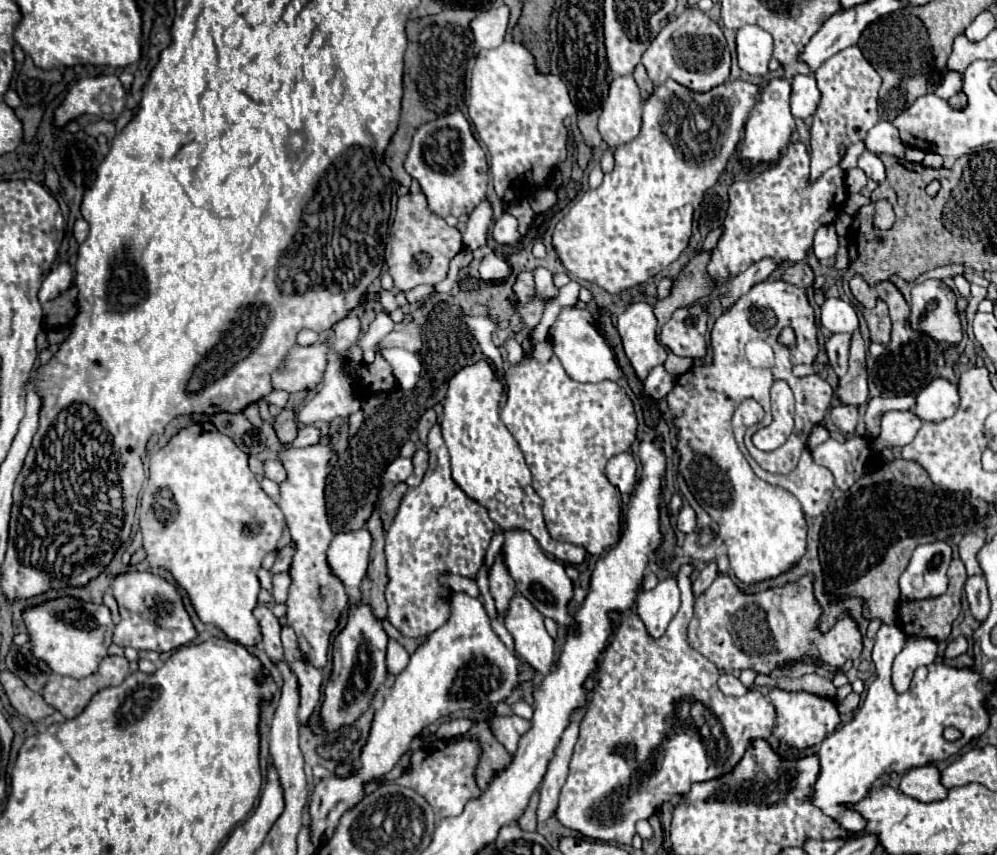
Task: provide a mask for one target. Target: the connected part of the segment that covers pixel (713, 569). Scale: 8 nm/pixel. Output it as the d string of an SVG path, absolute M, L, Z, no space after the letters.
M708 563L708 565L698 573L696 581L692 583L692 591L694 591L696 597L700 597L700 595L702 595L702 593L712 585L712 581L716 579L716 573L718 573L716 563Z

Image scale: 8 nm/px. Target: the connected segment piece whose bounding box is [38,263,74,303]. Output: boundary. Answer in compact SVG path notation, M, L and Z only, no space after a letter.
M60 263L56 269L52 269L44 283L42 283L42 289L38 293L38 299L40 303L46 303L54 297L58 297L62 291L70 289L74 285L74 275L72 275L72 267L68 263Z

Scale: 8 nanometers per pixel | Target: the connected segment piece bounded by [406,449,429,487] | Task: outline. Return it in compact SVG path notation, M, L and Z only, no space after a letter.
M418 449L416 453L414 453L414 457L412 457L412 463L414 463L414 471L412 471L412 475L406 479L406 483L410 485L410 487L414 487L414 485L420 485L420 481L422 481L422 477L424 477L424 471L426 471L426 467L428 467L428 453L426 453L426 449Z

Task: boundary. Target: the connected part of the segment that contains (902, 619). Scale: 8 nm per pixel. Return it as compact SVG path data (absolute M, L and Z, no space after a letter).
M954 559L954 561L950 563L948 579L950 579L950 585L948 585L948 591L946 591L944 595L938 595L938 597L932 597L932 599L922 599L922 601L900 603L896 625L898 625L906 635L930 637L930 639L936 639L936 641L944 641L944 639L950 635L950 627L952 627L950 623L952 623L952 621L958 617L958 613L960 613L962 589L964 589L964 583L966 583L966 579L968 579L966 569L964 569L964 563L962 563L960 559Z

